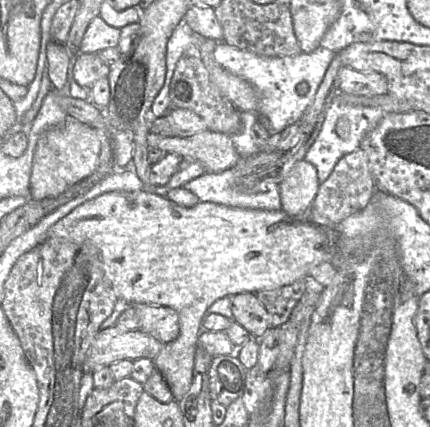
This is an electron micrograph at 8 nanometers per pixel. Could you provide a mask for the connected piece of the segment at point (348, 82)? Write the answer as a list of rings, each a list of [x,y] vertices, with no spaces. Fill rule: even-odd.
[[[344,66],[337,76],[338,92],[359,96],[383,95],[388,92],[384,75],[378,72],[361,72]]]

